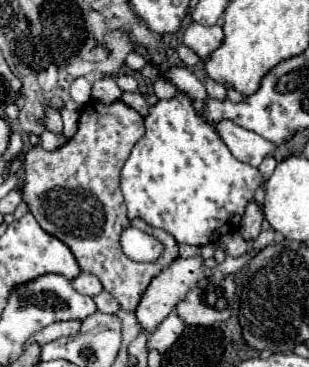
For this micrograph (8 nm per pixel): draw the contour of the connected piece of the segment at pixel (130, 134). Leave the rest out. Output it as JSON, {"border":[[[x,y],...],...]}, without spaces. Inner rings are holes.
{"border":[[[91,100],[85,104],[77,134],[55,152],[45,152],[41,146],[25,154],[23,200],[41,228],[65,242],[77,258],[83,272],[97,276],[103,288],[127,312],[135,312],[149,282],[177,258],[177,242],[159,228],[127,218],[125,200],[119,190],[119,174],[127,162],[135,142],[143,138],[143,118],[121,100],[101,104]],[[123,226],[135,226],[147,234],[155,234],[163,242],[163,258],[155,262],[131,262],[119,246]]]}

